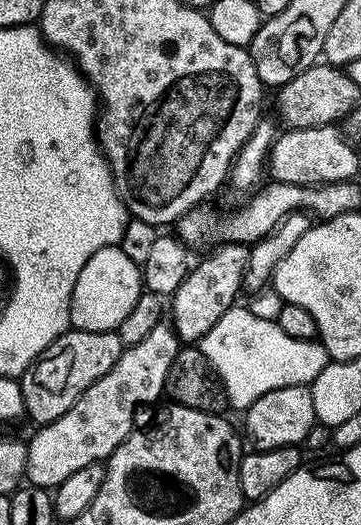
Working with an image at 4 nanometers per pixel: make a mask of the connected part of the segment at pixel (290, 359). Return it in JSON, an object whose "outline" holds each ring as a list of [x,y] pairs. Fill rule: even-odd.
{"outline":[[[234,307],[228,309],[203,335],[199,348],[213,365],[214,371],[225,388],[230,406],[244,411],[259,399],[259,395],[267,395],[267,391],[275,391],[279,387],[292,385],[309,385],[330,364],[331,358],[320,340],[300,341],[291,339],[291,335],[283,335],[276,320],[260,317],[249,309]]]}

